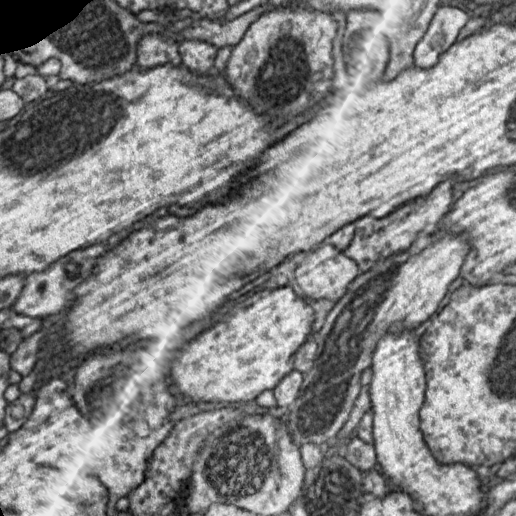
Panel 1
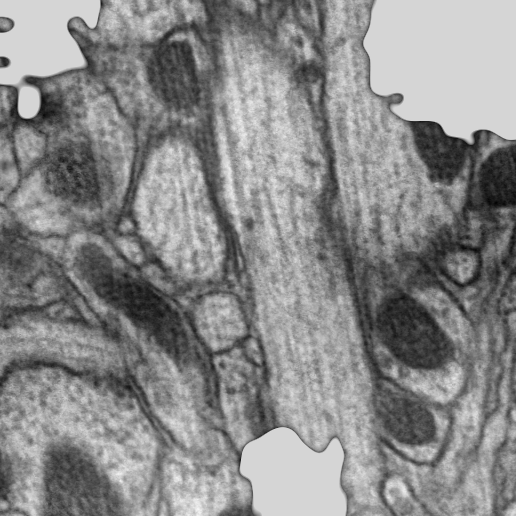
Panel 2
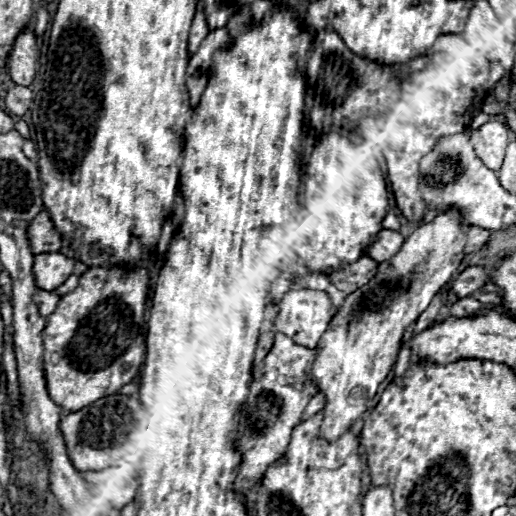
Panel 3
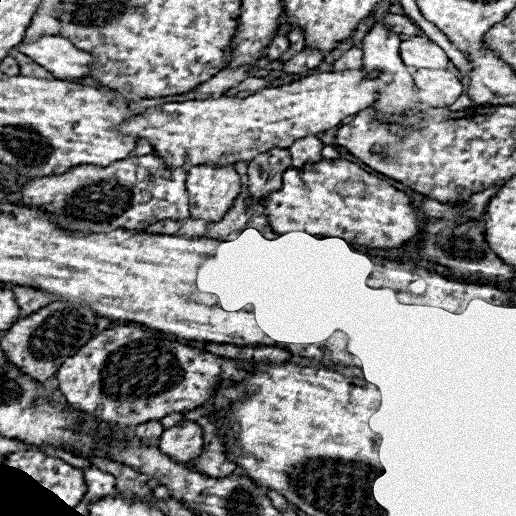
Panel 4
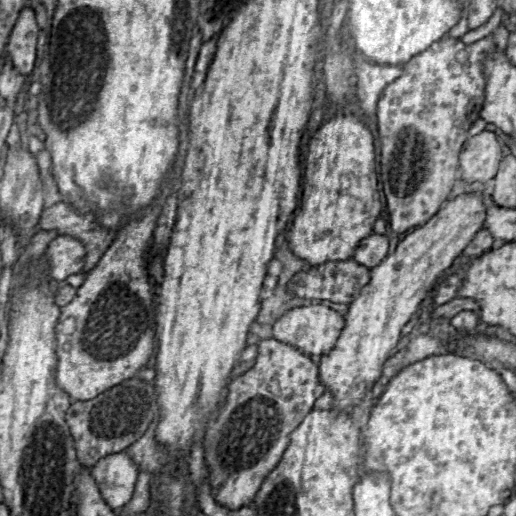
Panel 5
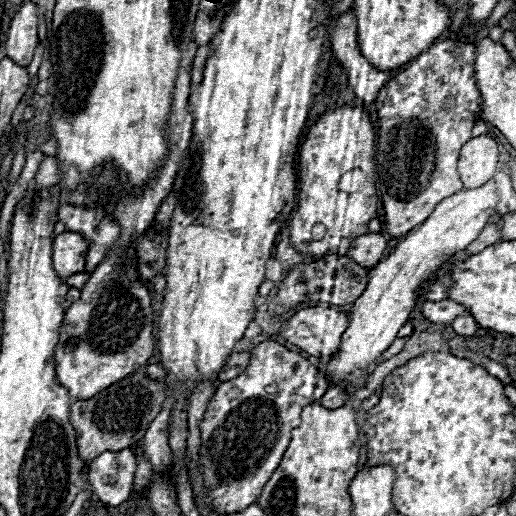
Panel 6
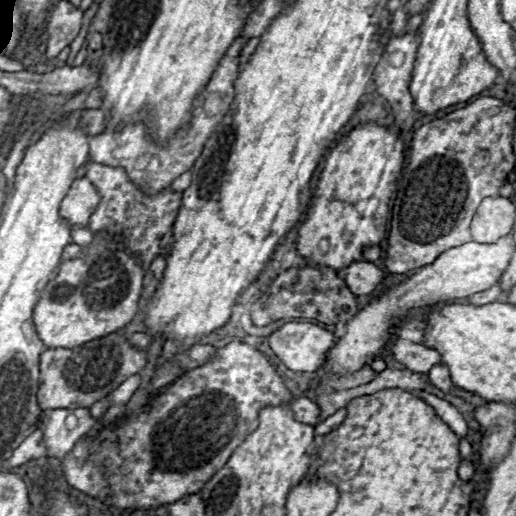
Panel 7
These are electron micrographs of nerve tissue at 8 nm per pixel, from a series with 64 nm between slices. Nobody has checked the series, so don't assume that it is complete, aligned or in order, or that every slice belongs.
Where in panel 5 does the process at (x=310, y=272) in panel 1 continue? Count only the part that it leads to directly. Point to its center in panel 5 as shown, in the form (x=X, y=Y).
(x=313, y=330)

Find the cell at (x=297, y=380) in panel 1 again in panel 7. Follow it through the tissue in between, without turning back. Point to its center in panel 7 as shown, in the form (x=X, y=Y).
(x=364, y=277)

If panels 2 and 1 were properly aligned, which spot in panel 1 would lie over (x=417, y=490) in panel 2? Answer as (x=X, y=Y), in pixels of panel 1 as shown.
(x=417, y=34)

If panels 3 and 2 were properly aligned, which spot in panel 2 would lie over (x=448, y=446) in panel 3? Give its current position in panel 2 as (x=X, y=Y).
(x=72, y=452)

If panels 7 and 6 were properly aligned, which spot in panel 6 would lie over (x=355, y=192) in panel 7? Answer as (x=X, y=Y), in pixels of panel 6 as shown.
(x=335, y=170)

